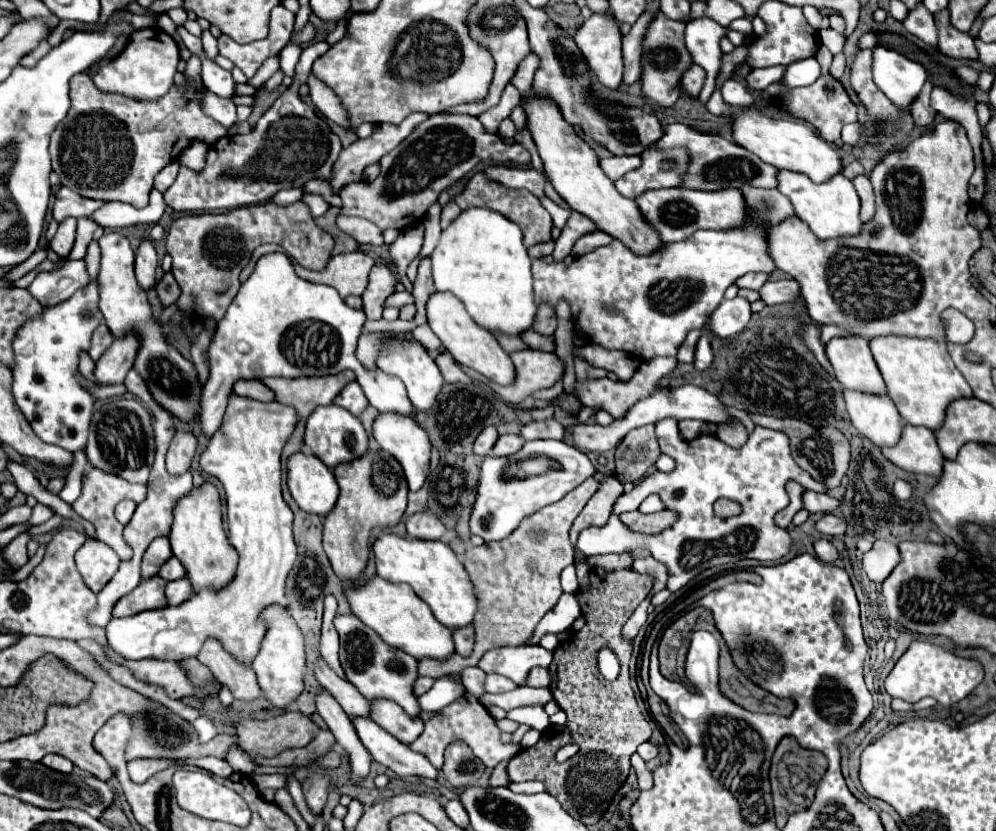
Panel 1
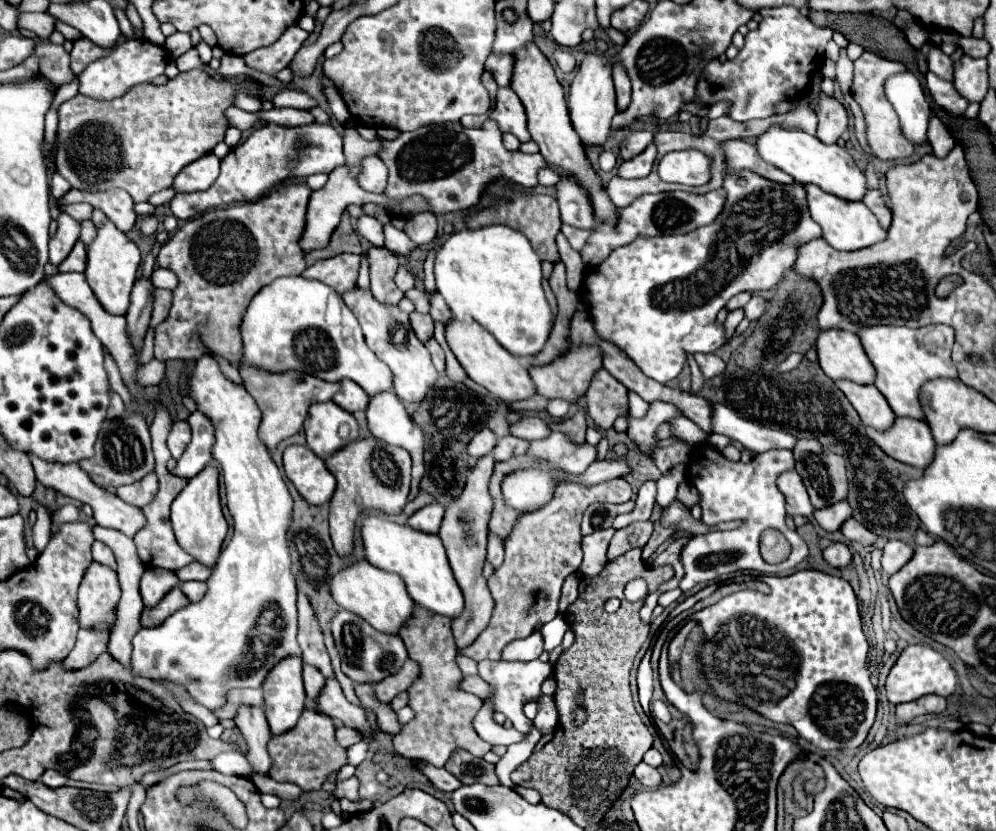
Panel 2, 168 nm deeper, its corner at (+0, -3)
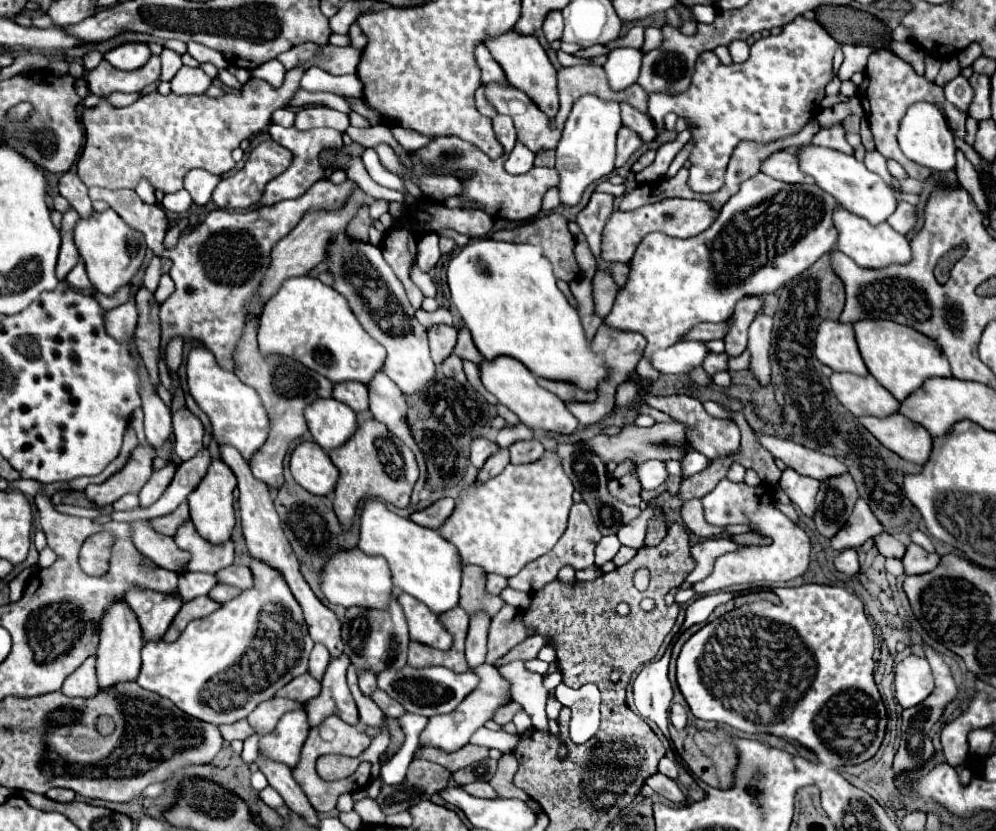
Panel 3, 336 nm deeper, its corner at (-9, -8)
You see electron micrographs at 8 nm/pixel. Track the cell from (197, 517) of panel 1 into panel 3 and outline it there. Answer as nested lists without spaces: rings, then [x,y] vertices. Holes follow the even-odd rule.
[[[212,459],[208,465],[208,473],[200,481],[200,485],[190,493],[190,517],[196,527],[196,531],[210,543],[224,543],[230,539],[230,531],[236,523],[234,517],[234,487],[236,487],[236,475],[228,465],[224,465],[220,459]]]

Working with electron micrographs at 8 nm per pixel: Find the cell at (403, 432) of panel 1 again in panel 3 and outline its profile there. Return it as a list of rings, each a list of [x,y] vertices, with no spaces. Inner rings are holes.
[[[382,371],[376,373],[376,377],[372,377],[372,381],[366,387],[370,393],[370,411],[372,411],[374,419],[388,425],[388,429],[398,439],[402,439],[412,449],[412,453],[416,455],[416,461],[420,467],[420,477],[418,477],[414,493],[412,493],[412,503],[418,503],[418,493],[426,481],[426,465],[424,465],[422,451],[418,449],[418,445],[414,443],[414,439],[406,427],[406,409],[408,409],[406,399],[400,393],[400,389],[394,385],[394,381],[388,379]]]

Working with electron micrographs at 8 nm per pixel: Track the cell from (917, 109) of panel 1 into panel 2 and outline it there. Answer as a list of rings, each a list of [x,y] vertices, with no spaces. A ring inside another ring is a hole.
[[[931,112],[929,128],[927,128],[927,140],[929,140],[935,156],[939,156],[939,158],[945,158],[949,154],[949,150],[955,146],[955,140],[949,136],[945,124],[933,112]]]

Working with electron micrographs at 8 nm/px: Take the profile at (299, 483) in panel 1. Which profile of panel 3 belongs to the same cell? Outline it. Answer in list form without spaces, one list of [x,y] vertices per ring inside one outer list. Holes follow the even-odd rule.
[[[304,441],[292,451],[290,473],[296,483],[316,495],[330,495],[338,479],[338,469],[332,465],[328,453],[314,441]]]

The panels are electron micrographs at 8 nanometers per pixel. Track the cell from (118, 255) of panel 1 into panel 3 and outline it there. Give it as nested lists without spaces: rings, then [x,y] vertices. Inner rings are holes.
[[[114,209],[92,211],[88,219],[78,219],[74,227],[74,243],[86,265],[90,283],[104,295],[112,295],[118,287],[128,285],[146,257],[144,235],[128,227]]]

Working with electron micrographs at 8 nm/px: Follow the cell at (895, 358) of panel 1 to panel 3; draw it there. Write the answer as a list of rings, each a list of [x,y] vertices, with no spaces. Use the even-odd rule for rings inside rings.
[[[864,319],[854,325],[856,341],[860,355],[868,367],[868,371],[878,379],[882,387],[886,387],[898,401],[904,401],[912,391],[916,391],[928,377],[952,377],[948,359],[940,351],[938,343],[926,337],[924,333],[900,325],[888,319]]]

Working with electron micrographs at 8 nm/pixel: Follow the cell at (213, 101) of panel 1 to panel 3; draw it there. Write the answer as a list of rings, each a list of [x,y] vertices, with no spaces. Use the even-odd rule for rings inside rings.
[[[312,105],[304,107],[296,114],[294,126],[298,129],[312,129],[312,127],[334,127],[338,131],[346,131],[350,121],[346,113],[330,109],[326,105]]]

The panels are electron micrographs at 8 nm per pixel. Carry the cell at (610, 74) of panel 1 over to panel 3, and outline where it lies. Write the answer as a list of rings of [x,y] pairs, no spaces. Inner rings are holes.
[[[594,95],[580,97],[566,121],[562,139],[556,147],[556,171],[560,175],[558,193],[560,203],[566,207],[576,207],[582,199],[582,193],[588,185],[602,179],[614,171],[616,155],[616,133],[622,127],[620,123],[620,105],[614,101],[602,101]]]

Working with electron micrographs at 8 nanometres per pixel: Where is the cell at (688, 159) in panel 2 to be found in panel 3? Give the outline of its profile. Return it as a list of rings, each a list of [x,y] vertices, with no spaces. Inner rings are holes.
[[[796,17],[792,23],[782,27],[782,33],[768,35],[758,39],[750,49],[750,59],[740,65],[722,65],[718,57],[708,51],[702,53],[696,61],[696,69],[692,75],[692,85],[688,91],[672,95],[672,93],[650,93],[648,113],[656,119],[656,127],[664,125],[662,119],[666,113],[674,111],[678,117],[688,121],[688,129],[692,135],[692,151],[690,151],[690,189],[696,193],[714,193],[724,185],[724,173],[732,151],[740,141],[760,141],[770,143],[798,133],[816,113],[818,103],[824,99],[824,87],[836,77],[832,69],[832,57],[838,49],[838,43],[824,31],[822,25],[810,21],[806,17]]]

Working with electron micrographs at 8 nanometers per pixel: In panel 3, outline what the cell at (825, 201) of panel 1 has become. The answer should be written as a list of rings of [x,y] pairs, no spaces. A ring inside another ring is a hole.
[[[836,209],[834,211],[834,221],[836,221],[836,229],[838,229],[838,243],[836,247],[848,255],[852,261],[856,261],[856,265],[864,267],[864,269],[884,269],[888,265],[904,265],[908,261],[912,261],[912,251],[910,251],[910,243],[904,235],[896,233],[888,223],[880,223],[880,225],[870,225],[868,221],[864,221],[862,217],[846,211],[846,209]]]

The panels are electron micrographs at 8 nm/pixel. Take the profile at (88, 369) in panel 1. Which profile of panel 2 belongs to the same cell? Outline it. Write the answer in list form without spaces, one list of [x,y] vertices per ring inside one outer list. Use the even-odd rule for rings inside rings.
[[[111,390],[111,404],[107,408],[107,418],[123,418],[125,414],[125,406],[123,406],[123,400],[117,392]]]

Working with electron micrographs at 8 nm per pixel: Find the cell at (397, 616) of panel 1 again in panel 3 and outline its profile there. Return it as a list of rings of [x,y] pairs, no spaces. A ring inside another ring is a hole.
[[[358,547],[350,551],[340,551],[336,553],[336,557],[328,559],[328,565],[324,565],[324,573],[320,573],[320,589],[324,591],[324,597],[330,603],[338,603],[342,607],[360,605],[360,607],[384,609],[392,595],[390,569],[384,557],[366,555]]]

